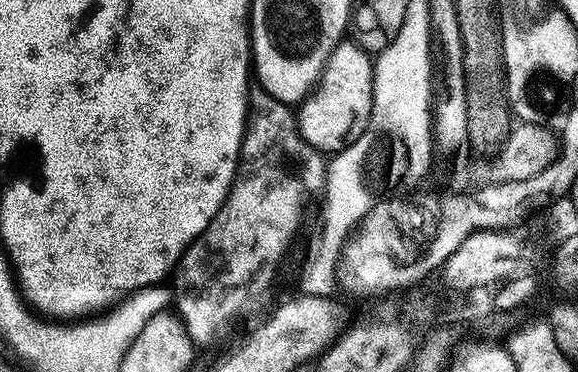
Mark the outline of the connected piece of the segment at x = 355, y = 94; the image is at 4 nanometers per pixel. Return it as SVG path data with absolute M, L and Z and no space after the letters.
M344 40L333 48L314 90L297 110L299 134L314 150L335 155L369 130L374 70L372 55L367 55L357 43Z

